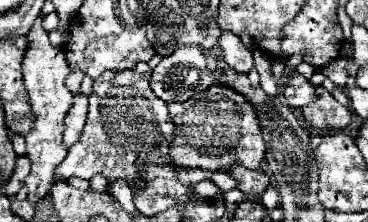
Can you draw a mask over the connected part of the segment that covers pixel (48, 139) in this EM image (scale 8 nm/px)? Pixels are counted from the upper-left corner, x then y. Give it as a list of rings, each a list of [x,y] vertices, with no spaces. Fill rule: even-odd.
[[[41,16],[35,20],[35,26],[31,28],[29,48],[23,62],[23,74],[25,74],[25,88],[29,94],[29,104],[35,110],[35,130],[27,134],[27,156],[31,158],[31,172],[25,180],[25,186],[29,188],[29,202],[43,200],[47,194],[51,194],[53,184],[57,184],[55,168],[63,162],[69,148],[63,144],[63,118],[67,110],[71,108],[73,94],[69,92],[65,78],[69,74],[69,64],[65,60],[65,52],[61,48],[53,48],[49,44],[49,34],[41,26]]]

